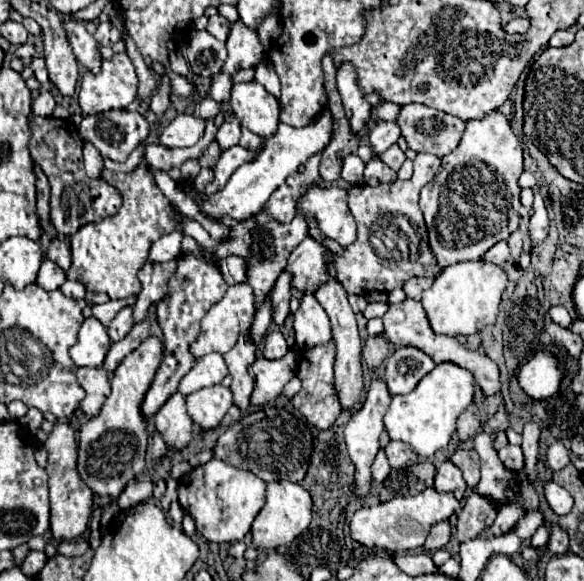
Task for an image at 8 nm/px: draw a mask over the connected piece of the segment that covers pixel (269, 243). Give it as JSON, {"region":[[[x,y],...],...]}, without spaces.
{"region":[[[259,211],[257,215],[241,221],[237,227],[231,227],[227,237],[221,239],[217,247],[217,257],[225,259],[229,255],[237,255],[245,259],[247,265],[247,283],[251,285],[255,293],[255,309],[263,305],[263,301],[269,297],[279,273],[285,269],[287,259],[291,251],[307,237],[307,225],[301,215],[297,215],[291,223],[279,223],[271,219],[265,211]]]}

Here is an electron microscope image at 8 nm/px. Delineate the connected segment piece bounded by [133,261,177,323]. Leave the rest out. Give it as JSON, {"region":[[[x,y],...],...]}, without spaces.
{"region":[[[165,261],[161,265],[145,263],[145,267],[139,273],[139,281],[143,283],[143,291],[137,295],[133,303],[133,319],[139,323],[145,315],[148,315],[149,308],[161,299],[169,295],[169,279],[173,277],[177,269],[177,261]]]}

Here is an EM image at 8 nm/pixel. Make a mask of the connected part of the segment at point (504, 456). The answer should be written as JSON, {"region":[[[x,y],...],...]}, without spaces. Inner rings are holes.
{"region":[[[505,445],[501,451],[499,451],[499,459],[501,463],[511,469],[511,471],[519,471],[523,469],[523,451],[519,445]]]}

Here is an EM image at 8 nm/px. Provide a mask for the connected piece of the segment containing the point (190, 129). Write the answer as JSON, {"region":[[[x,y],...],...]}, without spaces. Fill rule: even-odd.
{"region":[[[177,115],[159,135],[159,145],[167,149],[193,147],[203,137],[205,121],[195,119],[193,115]]]}

